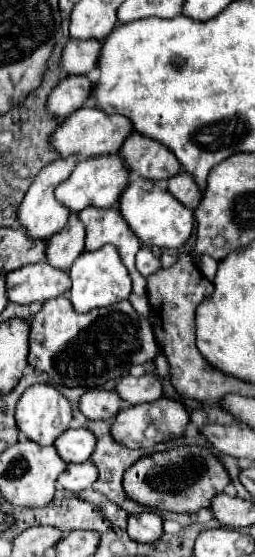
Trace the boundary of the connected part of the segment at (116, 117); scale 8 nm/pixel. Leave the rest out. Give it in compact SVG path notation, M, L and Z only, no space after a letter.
M83 106L77 112L73 112L69 118L63 120L63 124L55 130L51 136L51 144L55 150L61 152L63 158L71 154L79 154L81 158L91 158L91 156L101 156L101 154L117 154L125 142L125 138L131 134L133 126L129 118L121 114L107 114L99 110L97 106Z

